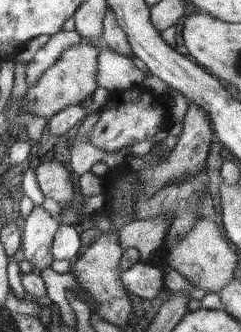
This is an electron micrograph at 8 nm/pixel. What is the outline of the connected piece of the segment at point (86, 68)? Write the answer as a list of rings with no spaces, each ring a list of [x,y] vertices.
[[[82,40],[73,47],[68,47],[56,64],[46,69],[39,80],[31,89],[26,91],[24,97],[24,109],[37,117],[51,119],[61,109],[70,105],[80,104],[86,97],[89,97],[97,89],[96,71],[98,68],[98,53],[100,49],[94,43]]]

